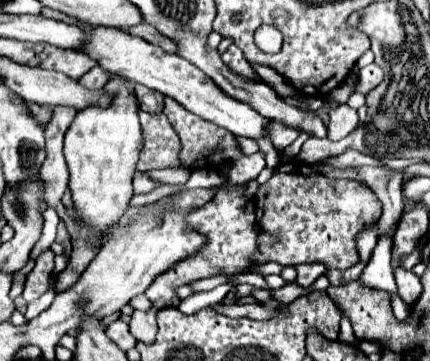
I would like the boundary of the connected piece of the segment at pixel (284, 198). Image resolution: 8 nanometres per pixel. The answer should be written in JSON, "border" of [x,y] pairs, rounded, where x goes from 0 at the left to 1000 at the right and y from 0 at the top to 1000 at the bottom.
{"border":[[[658,443],[635,471],[635,488],[593,537],[593,576],[607,637],[649,665],[635,687],[602,687],[602,720],[640,720],[658,737],[742,726],[784,748],[835,726],[826,654],[886,598],[886,565],[853,515],[826,499],[765,493],[700,443]]]}

